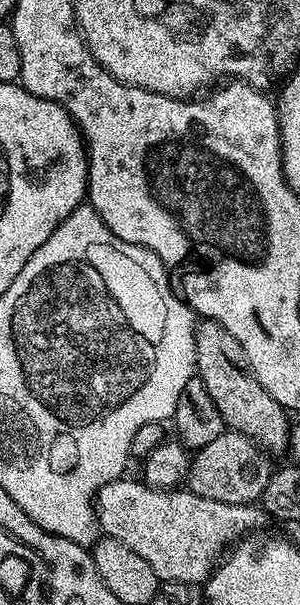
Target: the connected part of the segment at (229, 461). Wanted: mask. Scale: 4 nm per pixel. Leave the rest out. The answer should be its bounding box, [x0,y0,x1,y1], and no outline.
[188,431,272,504]

